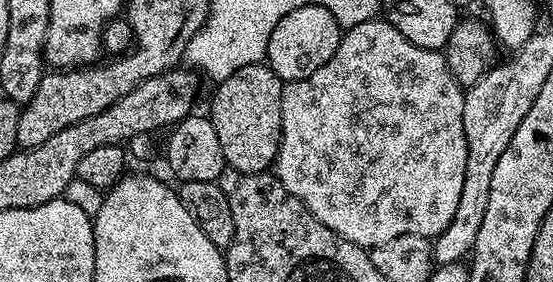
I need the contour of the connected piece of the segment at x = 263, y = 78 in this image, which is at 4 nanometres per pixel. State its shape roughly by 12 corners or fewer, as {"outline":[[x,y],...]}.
{"outline":[[268,64],[216,86],[225,164],[264,173],[281,146],[283,82]]}

